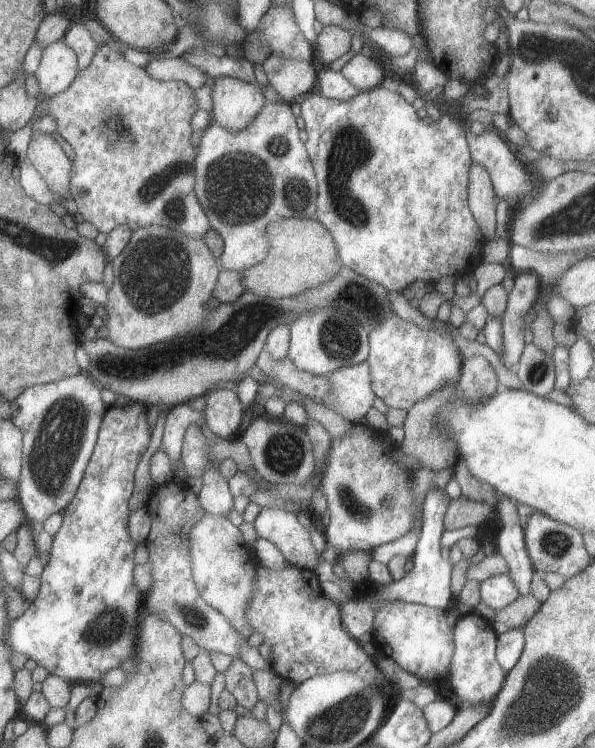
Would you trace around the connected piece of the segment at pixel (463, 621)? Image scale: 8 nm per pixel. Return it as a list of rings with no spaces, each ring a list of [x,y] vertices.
[[[463,611],[454,627],[454,654],[450,661],[448,682],[459,698],[459,704],[486,704],[493,702],[504,684],[507,672],[498,662],[498,636],[493,623],[474,612]]]

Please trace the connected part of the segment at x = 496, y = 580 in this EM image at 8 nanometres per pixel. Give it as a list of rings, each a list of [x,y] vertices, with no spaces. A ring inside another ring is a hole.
[[[508,575],[492,576],[480,583],[481,601],[492,610],[502,610],[520,596],[516,584]]]

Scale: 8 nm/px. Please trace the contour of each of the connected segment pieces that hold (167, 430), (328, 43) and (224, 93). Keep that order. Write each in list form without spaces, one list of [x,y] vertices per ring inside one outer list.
[[[188,403],[177,404],[172,407],[167,416],[163,432],[161,446],[166,452],[166,456],[170,458],[170,466],[172,470],[178,466],[178,461],[181,460],[182,446],[184,442],[184,432],[190,424],[200,426],[202,422],[206,422],[204,411],[196,411],[190,408]]]
[[[336,25],[323,26],[315,45],[320,61],[324,64],[330,64],[346,54],[350,50],[352,33]]]
[[[232,76],[215,77],[212,86],[212,120],[230,132],[244,130],[262,110],[262,88]]]

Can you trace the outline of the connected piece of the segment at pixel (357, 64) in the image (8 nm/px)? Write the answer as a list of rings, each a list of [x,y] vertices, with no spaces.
[[[359,53],[344,65],[341,70],[345,76],[358,90],[367,91],[380,87],[384,81],[383,62],[374,56],[367,57]]]

